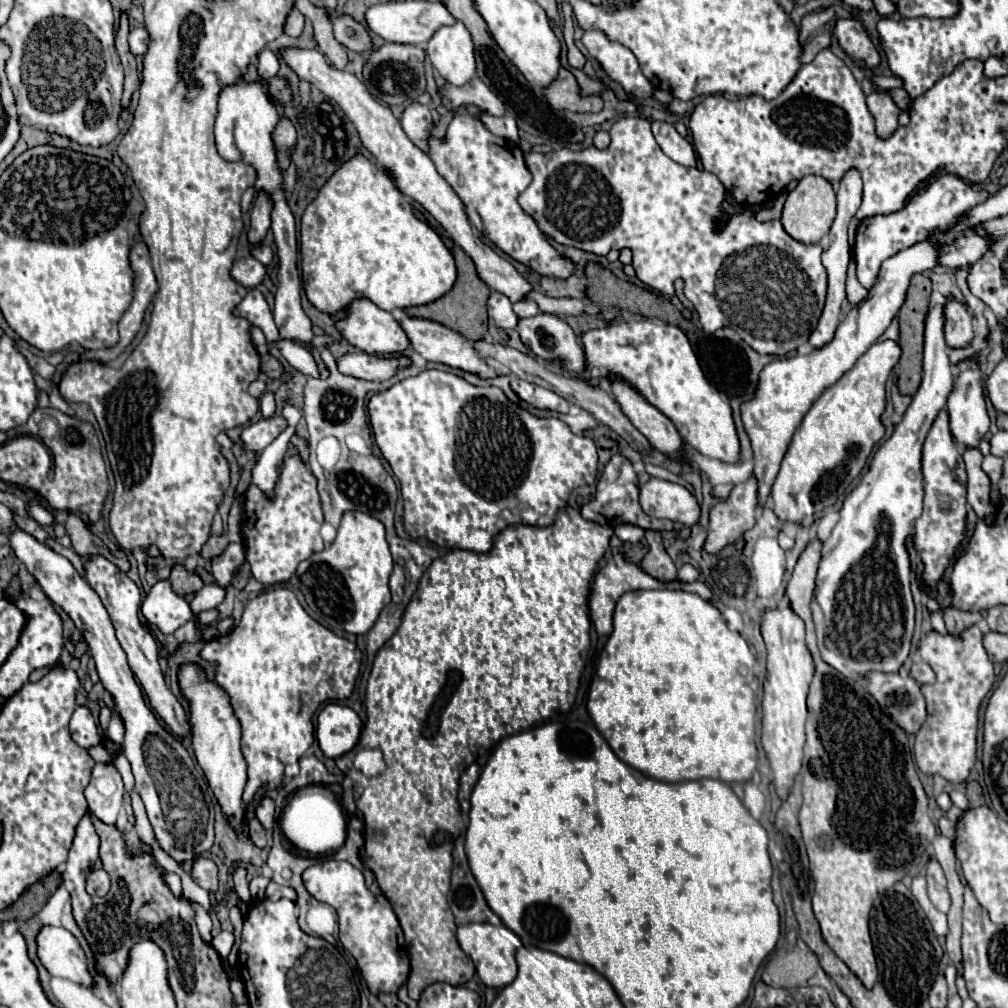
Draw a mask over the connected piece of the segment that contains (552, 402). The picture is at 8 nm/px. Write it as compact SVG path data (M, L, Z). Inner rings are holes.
M513 376L513 380L511 380L511 388L519 394L521 400L525 400L537 408L547 408L547 410L555 410L555 412L569 412L569 402L565 398L557 396L553 390L519 380L517 376Z

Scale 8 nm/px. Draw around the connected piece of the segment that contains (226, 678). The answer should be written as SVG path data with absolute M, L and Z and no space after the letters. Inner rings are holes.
M287 588L269 590L249 600L243 610L241 622L233 628L233 632L207 642L201 648L199 656L201 660L215 666L215 682L229 696L233 712L241 724L241 750L249 766L249 780L243 794L245 804L253 800L255 792L263 784L269 784L269 788L281 784L285 764L297 762L315 740L313 714L325 702L343 702L345 698L349 698L361 666L361 652L357 650L357 646L315 622L303 610L297 596Z

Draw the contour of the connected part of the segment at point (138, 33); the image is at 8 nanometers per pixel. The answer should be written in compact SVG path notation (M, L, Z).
M135 28L131 30L129 34L129 46L131 46L131 52L137 56L143 56L147 52L147 44L149 44L149 32L145 28Z

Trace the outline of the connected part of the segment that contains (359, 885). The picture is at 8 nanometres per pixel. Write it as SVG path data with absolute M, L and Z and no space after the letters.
M323 860L309 866L303 872L303 886L307 892L337 910L339 916L339 940L345 950L357 960L357 966L373 994L395 992L409 976L409 954L403 938L399 920L389 904L389 900L379 900L363 880L363 874L349 862Z

